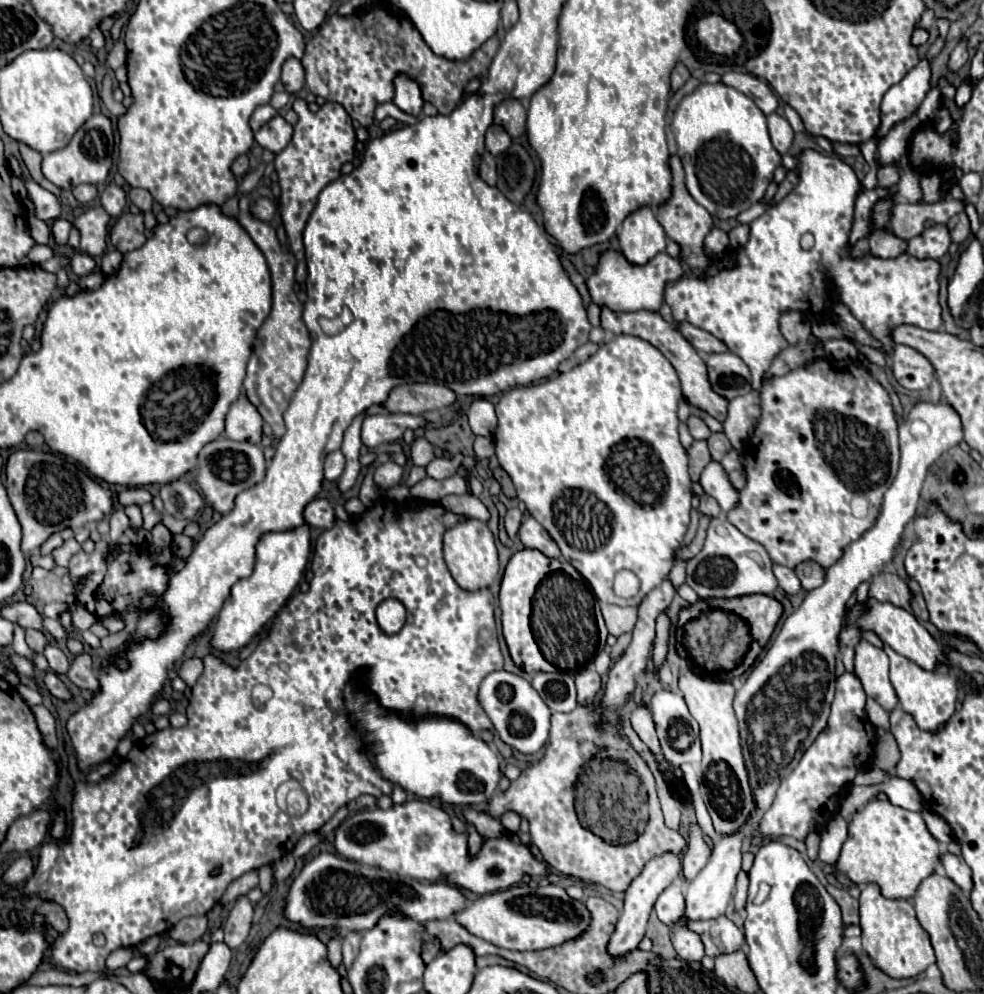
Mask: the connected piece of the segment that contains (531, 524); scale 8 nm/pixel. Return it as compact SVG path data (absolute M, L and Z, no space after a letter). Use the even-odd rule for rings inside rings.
M526 517L520 531L518 531L520 543L528 549L538 549L540 553L544 553L550 559L560 559L560 549L558 545L552 541L552 537L548 535L548 531L534 519L534 517Z

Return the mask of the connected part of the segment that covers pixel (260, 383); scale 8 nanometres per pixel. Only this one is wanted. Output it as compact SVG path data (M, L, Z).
M240 199L240 225L248 231L248 235L254 239L254 243L264 253L270 273L272 273L272 311L262 323L262 327L256 333L256 343L252 349L252 357L248 363L248 375L244 379L244 393L250 403L254 403L262 415L262 419L272 427L276 437L282 437L286 427L282 421L282 413L290 403L290 397L294 389L300 385L306 369L306 359L310 351L310 333L302 321L302 303L298 301L292 285L294 285L294 267L296 259L290 251L286 251L276 231L262 221L256 221L256 217L248 217L248 205L250 199Z

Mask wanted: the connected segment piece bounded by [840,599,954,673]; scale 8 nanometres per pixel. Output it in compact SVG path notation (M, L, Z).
M870 599L870 611L864 613L860 605L854 605L854 609L848 613L850 615L850 625L842 629L840 633L840 651L844 655L844 667L848 673L852 673L852 659L854 659L854 645L856 641L860 641L860 627L874 631L884 643L888 643L896 653L908 657L910 661L914 661L918 667L922 667L924 671L936 671L938 665L948 665L954 667L946 655L946 651L934 641L934 637L916 621L916 617L900 607L888 605L888 603L878 603Z

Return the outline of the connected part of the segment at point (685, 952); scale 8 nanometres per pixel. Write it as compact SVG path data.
M672 929L670 939L672 939L676 953L684 961L700 961L704 957L704 947L696 933L692 933L688 929Z

